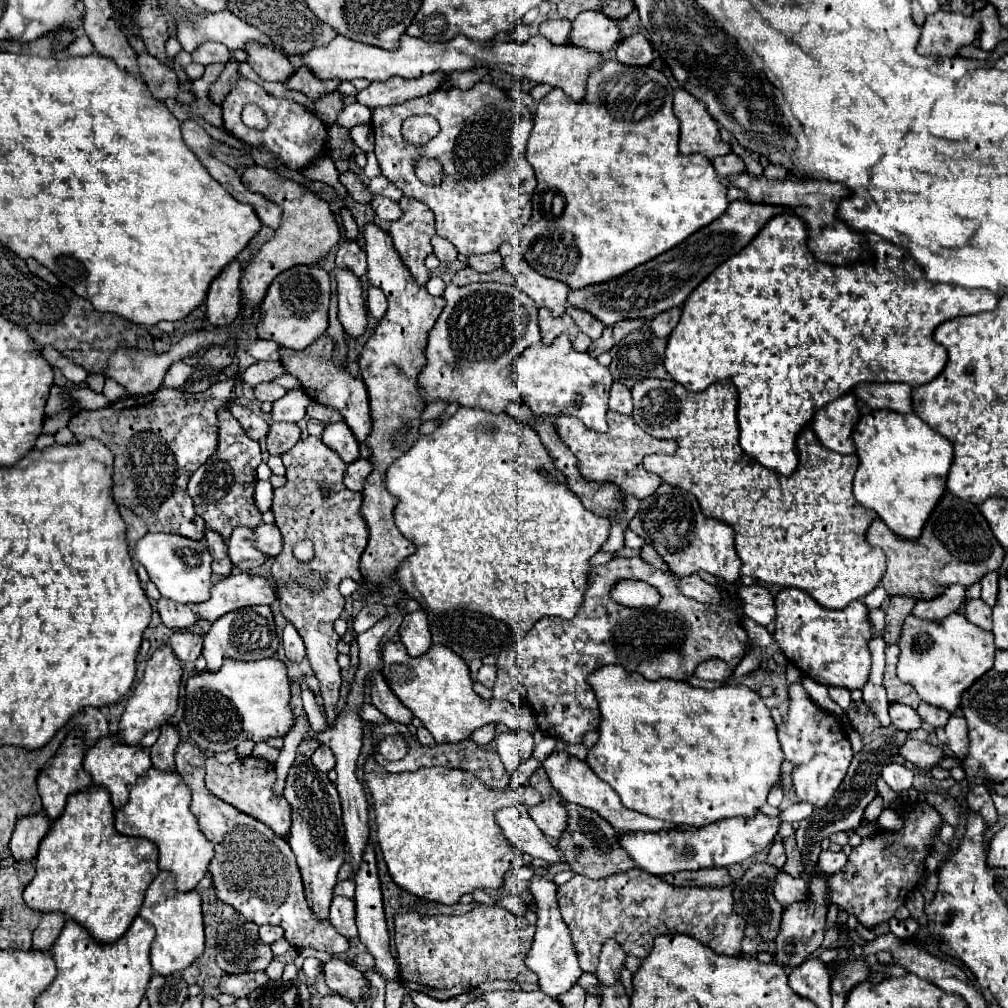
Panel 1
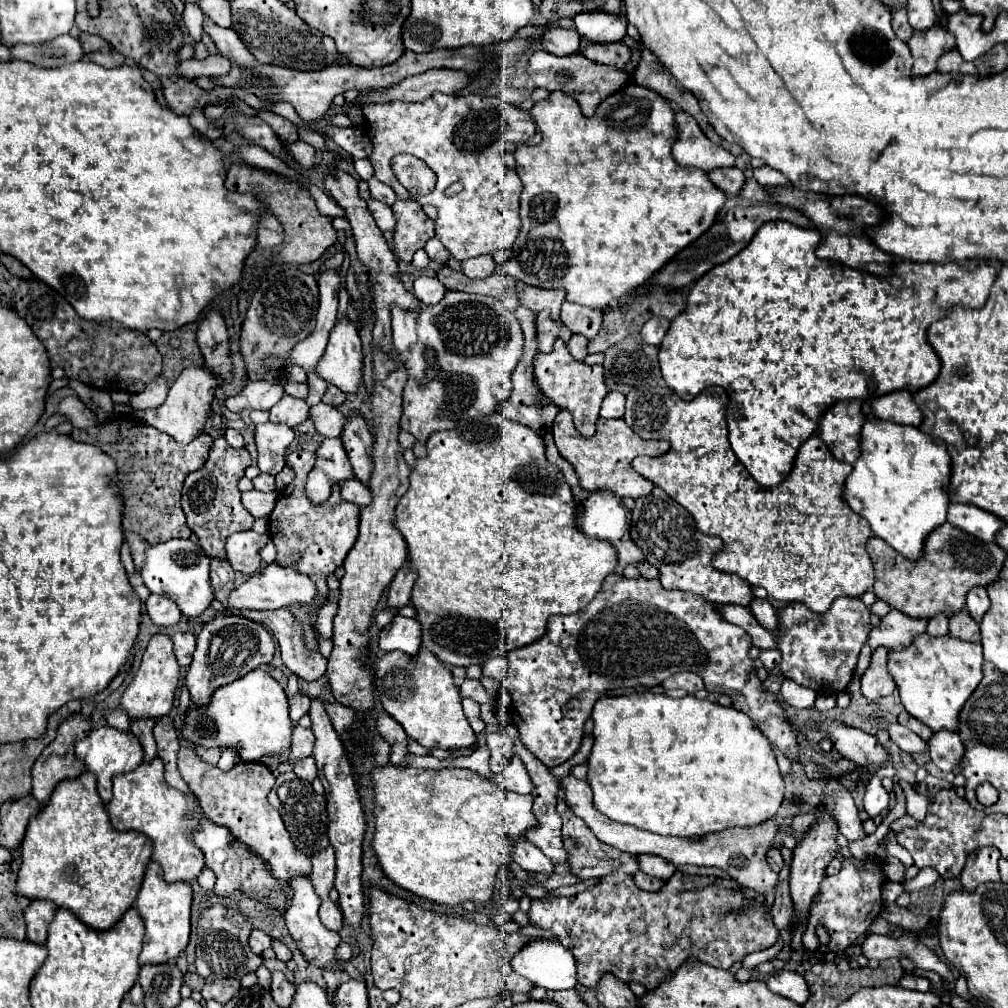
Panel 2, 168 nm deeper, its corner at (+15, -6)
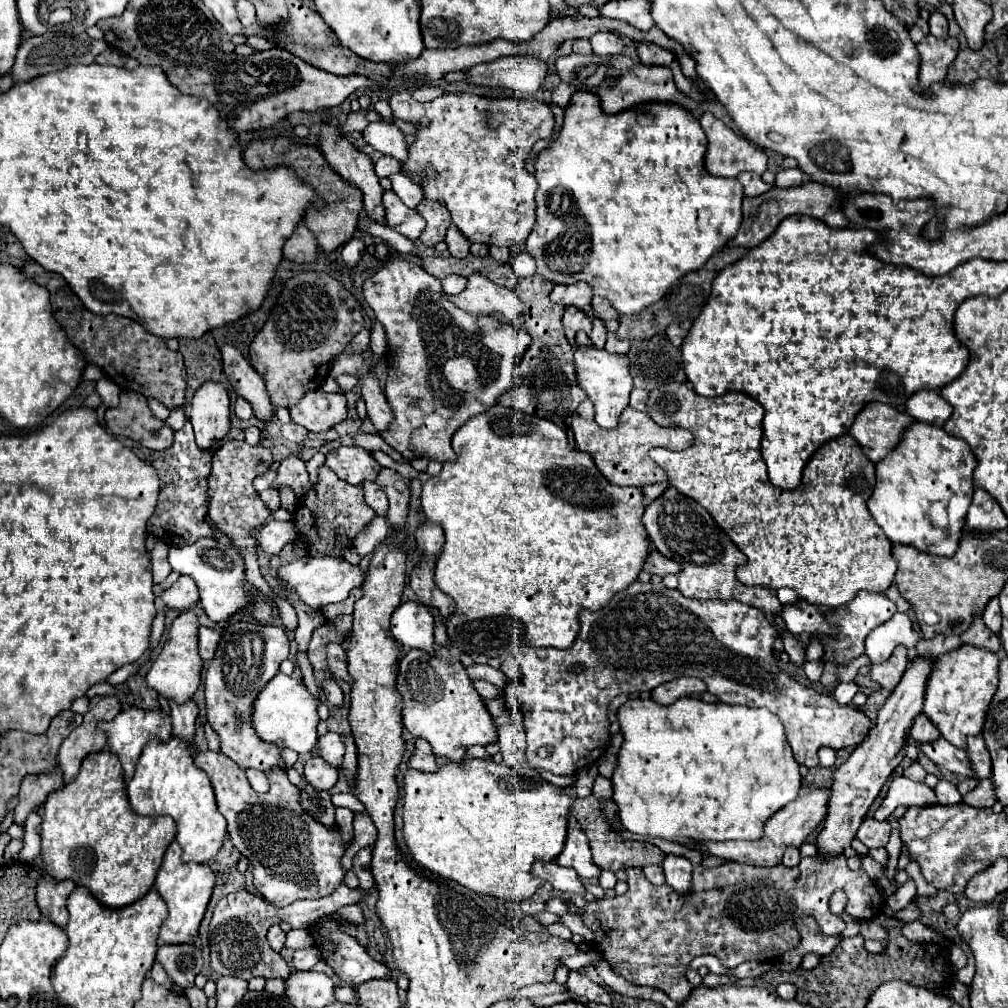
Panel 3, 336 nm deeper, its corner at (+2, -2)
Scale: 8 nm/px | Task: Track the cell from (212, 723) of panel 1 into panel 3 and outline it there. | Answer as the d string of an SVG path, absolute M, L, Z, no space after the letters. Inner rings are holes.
M277 672L263 686L263 690L257 694L253 702L251 726L255 734L265 742L277 744L279 748L287 746L299 754L309 754L317 744L317 722L317 700L307 692L307 688L299 680L283 672Z

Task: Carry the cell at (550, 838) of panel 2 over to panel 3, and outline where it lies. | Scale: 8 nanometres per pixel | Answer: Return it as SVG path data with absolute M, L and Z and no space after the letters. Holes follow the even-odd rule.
M571 816L569 818L569 828L567 828L567 838L561 854L555 858L557 864L573 868L581 878L597 878L601 870L593 866L591 860L591 850L589 850L589 840L585 838L585 832L581 830L579 822Z

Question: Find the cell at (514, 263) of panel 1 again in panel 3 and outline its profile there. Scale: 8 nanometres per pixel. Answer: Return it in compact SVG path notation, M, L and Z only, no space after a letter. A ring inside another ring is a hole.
M577 282L577 284L569 284L569 286L557 284L549 294L551 302L561 304L561 306L575 306L581 312L593 316L593 310L589 306L589 296L593 296L593 294L585 282Z

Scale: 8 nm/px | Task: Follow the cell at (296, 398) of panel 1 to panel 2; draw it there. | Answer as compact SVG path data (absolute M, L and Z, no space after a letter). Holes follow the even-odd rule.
M284 394L280 402L270 408L270 422L282 422L290 428L296 428L308 418L310 418L310 406L306 404L306 400L294 396Z

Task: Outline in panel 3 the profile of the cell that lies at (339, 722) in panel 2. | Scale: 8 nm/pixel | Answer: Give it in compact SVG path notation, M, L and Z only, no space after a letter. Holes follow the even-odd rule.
M335 680L323 682L323 690L325 690L325 696L327 696L329 704L333 704L333 706L337 706L337 708L343 706L343 692L341 692L341 688L337 686Z

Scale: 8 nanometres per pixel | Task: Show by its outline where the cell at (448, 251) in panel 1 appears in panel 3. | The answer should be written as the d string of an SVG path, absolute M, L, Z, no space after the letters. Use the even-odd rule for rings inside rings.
M451 224L449 230L447 230L447 238L445 238L445 242L447 242L447 246L449 246L451 256L455 256L455 258L465 258L465 256L469 254L469 246L471 246L471 242L465 240L465 236L463 236L453 224Z

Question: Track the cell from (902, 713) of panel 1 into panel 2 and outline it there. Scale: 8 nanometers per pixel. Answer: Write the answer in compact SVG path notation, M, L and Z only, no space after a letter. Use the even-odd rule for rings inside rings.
M892 724L890 726L890 740L902 750L902 752L908 752L908 754L922 754L922 752L928 752L928 742L924 742L920 736L912 734L908 728L900 726L900 724Z

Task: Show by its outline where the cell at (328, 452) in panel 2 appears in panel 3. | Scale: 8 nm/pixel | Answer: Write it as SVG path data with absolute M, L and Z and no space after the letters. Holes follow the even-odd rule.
M339 446L339 448L331 450L331 452L327 454L325 464L327 464L343 482L355 484L355 486L357 486L357 484L363 484L365 480L375 480L377 474L379 474L379 470L381 470L381 466L377 464L377 460L375 460L367 450L363 450L363 448L359 448L359 446Z

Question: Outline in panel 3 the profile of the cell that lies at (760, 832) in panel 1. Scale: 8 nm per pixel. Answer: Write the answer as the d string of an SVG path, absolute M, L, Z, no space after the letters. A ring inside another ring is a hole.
M667 854L663 860L663 870L665 870L665 878L667 884L677 890L677 892L687 892L691 888L691 862L683 856L675 856L675 854Z

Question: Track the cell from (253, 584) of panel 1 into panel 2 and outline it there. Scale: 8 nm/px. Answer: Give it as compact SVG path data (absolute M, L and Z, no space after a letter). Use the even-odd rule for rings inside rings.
M266 564L260 572L250 576L242 586L232 590L228 598L230 608L238 610L276 610L276 608L288 608L296 602L310 604L316 598L316 584L306 574L300 574L294 568L284 568L274 564Z

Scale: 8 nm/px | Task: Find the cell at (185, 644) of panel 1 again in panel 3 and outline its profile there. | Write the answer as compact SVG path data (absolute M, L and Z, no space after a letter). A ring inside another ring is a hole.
M205 626L199 628L199 656L201 656L201 660L211 660L213 658L213 652L217 648L219 638L221 636L219 636L217 630L205 628Z

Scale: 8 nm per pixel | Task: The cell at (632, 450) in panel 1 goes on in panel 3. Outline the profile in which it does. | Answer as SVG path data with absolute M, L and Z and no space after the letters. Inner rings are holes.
M589 400L581 402L581 406L573 412L571 430L575 434L577 448L583 452L589 452L593 456L595 466L599 472L617 486L645 486L645 484L657 484L665 482L667 474L661 470L651 458L649 450L655 446L663 446L669 450L685 450L693 444L693 434L689 434L683 428L661 428L651 418L647 418L645 412L637 412L633 408L625 408L619 420L619 426L613 430L603 430L593 420L593 404Z

